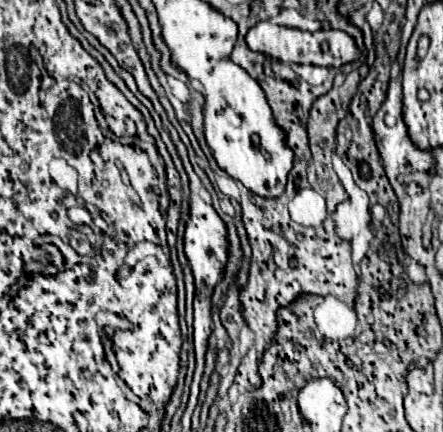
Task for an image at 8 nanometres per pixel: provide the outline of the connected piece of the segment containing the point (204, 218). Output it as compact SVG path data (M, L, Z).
M194 186L192 196L190 196L190 214L188 214L186 232L184 232L184 252L186 252L186 258L188 258L190 266L192 266L192 274L194 274L194 280L196 280L194 348L196 348L196 364L202 364L204 362L204 354L206 354L206 342L208 342L208 336L210 336L210 326L212 326L210 294L212 294L214 286L218 284L220 276L222 276L222 268L224 268L226 256L228 256L228 240L226 240L226 226L224 226L224 222L220 220L216 210L200 198L196 186Z

